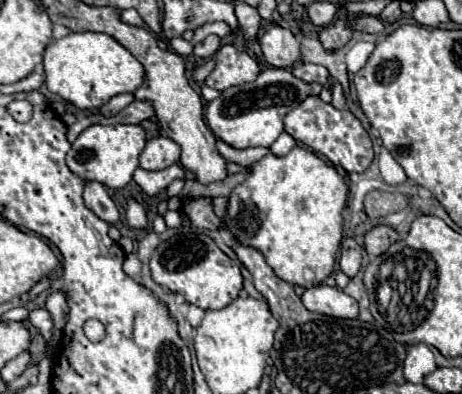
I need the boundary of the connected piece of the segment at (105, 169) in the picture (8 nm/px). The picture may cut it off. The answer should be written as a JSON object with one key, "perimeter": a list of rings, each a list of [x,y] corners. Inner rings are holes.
{"perimeter":[[[91,125],[71,145],[67,165],[85,181],[99,181],[111,189],[121,189],[133,179],[141,151],[145,149],[147,135],[141,125]]]}

